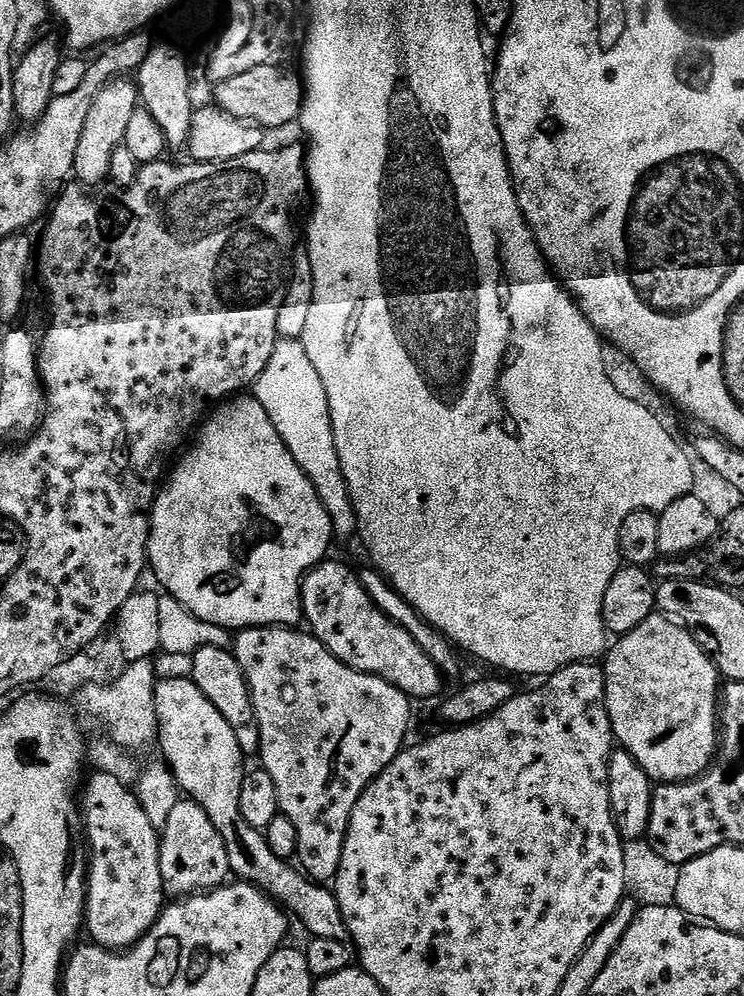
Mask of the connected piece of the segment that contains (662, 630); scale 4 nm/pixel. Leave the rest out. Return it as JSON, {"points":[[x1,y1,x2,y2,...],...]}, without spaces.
{"points":[[653,614,609,647,604,669,604,705,615,743,631,754,649,780,683,784,708,767,718,747,718,673,712,657,698,646,687,628,666,616]]}

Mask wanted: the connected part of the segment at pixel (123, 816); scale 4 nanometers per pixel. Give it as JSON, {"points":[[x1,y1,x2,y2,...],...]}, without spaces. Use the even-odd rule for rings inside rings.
{"points":[[93,771,90,776,92,777,90,777,89,780,87,777,87,779,83,781,82,795,79,797,79,800,78,800,78,808,79,808,79,811,82,813,82,820,84,816,84,836,86,839,88,839,88,864,86,863,86,891,84,893,83,923,86,925,86,932,88,928,89,934,93,936,93,937,92,936,89,936,89,937,91,937,91,939,95,941,95,943,99,945,99,947,107,948,109,950,127,950,131,948,132,945,136,944,140,940,141,936,144,936,145,933,147,933,149,929,152,928,152,923,155,922,157,917,160,916,160,913,166,904,166,893,164,891,163,873,160,871,160,837,158,835,158,830,155,827,153,827,152,823,150,822,150,818,146,818,146,810,142,810,142,806,140,805,139,800,137,800,135,797,135,793,125,783,120,782,116,778,112,778,110,774,97,772,97,771]]}

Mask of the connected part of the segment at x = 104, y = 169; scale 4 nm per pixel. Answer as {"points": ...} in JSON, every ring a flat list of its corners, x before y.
{"points":[[131,79,112,80,97,94,94,106,90,106,86,114,86,126,82,126,82,138,78,138,78,154,74,154,74,176,75,179,81,180,79,181,81,185,100,184,103,180,109,179,113,157,124,143,126,126,130,126,130,118,137,115,138,89]]}

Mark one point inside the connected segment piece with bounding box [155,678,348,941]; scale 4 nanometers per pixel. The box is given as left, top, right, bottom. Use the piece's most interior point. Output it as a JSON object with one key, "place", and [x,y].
{"place":[199,748]}

